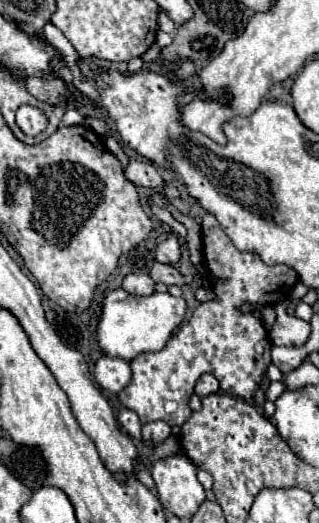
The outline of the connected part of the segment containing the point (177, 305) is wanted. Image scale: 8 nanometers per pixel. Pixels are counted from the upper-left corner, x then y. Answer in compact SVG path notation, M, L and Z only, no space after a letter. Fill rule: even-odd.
M115 289L105 297L103 315L97 329L97 343L105 355L135 359L139 353L161 351L171 339L173 331L185 319L185 299L173 297L169 293L153 293L147 297L131 295L125 289Z

